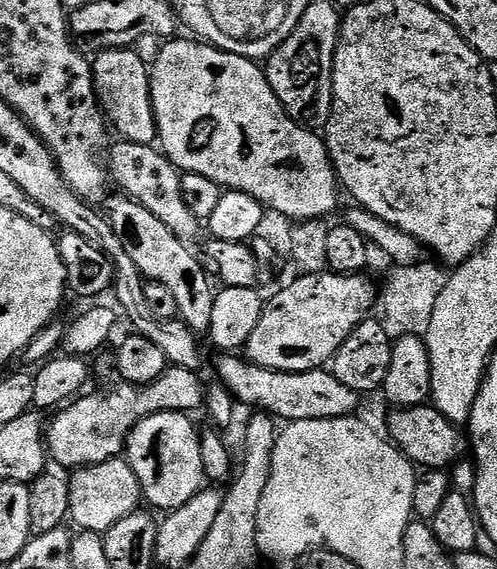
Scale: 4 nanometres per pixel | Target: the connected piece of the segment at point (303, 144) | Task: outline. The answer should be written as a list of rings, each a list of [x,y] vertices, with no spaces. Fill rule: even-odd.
[[[171,39],[162,46],[160,54],[154,64],[150,66],[151,75],[151,98],[153,99],[153,111],[155,112],[155,122],[159,128],[157,138],[162,152],[179,170],[183,173],[196,173],[205,175],[205,179],[213,179],[224,190],[239,189],[245,195],[253,195],[268,210],[280,213],[283,217],[292,217],[292,222],[318,221],[320,219],[330,218],[329,215],[339,205],[339,193],[341,186],[335,175],[335,167],[331,164],[331,156],[327,154],[327,147],[324,138],[318,132],[312,131],[305,125],[293,120],[285,111],[285,107],[277,99],[273,87],[267,82],[267,74],[262,68],[259,69],[254,60],[250,57],[233,55],[223,49],[216,49],[214,45],[204,43],[199,39],[190,39],[191,41],[179,41],[180,39]]]

